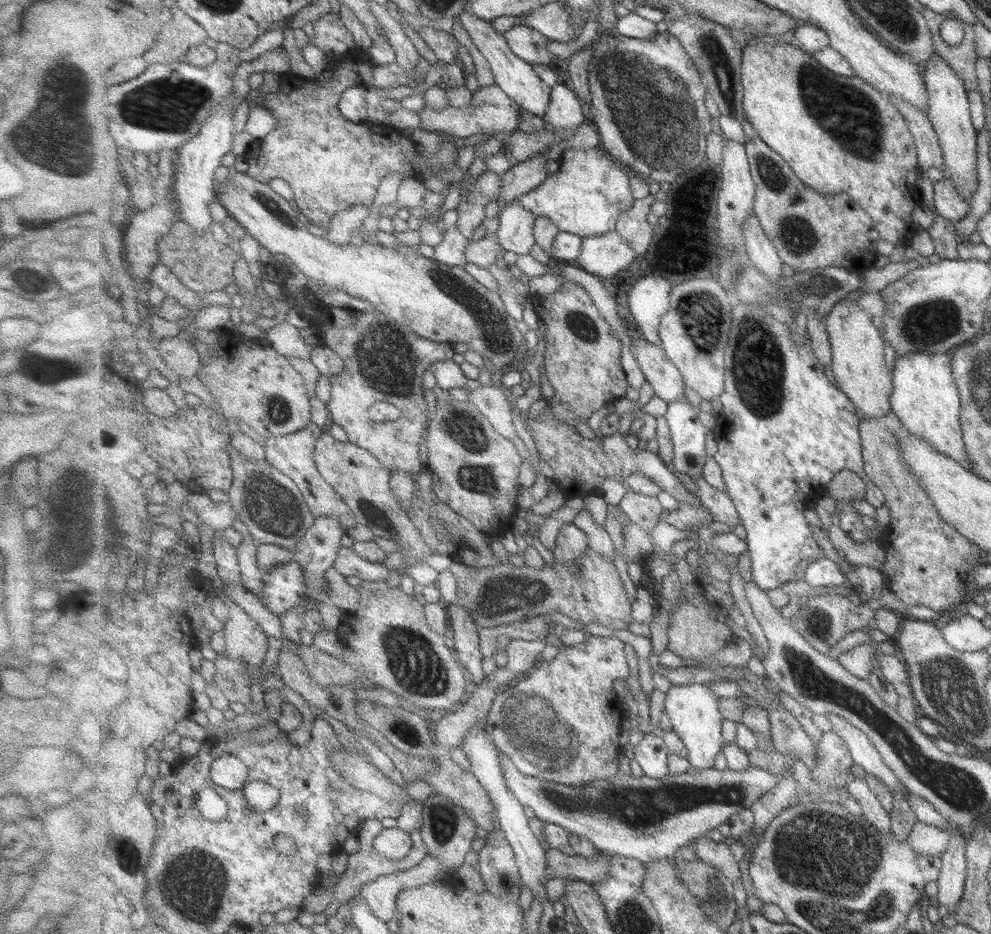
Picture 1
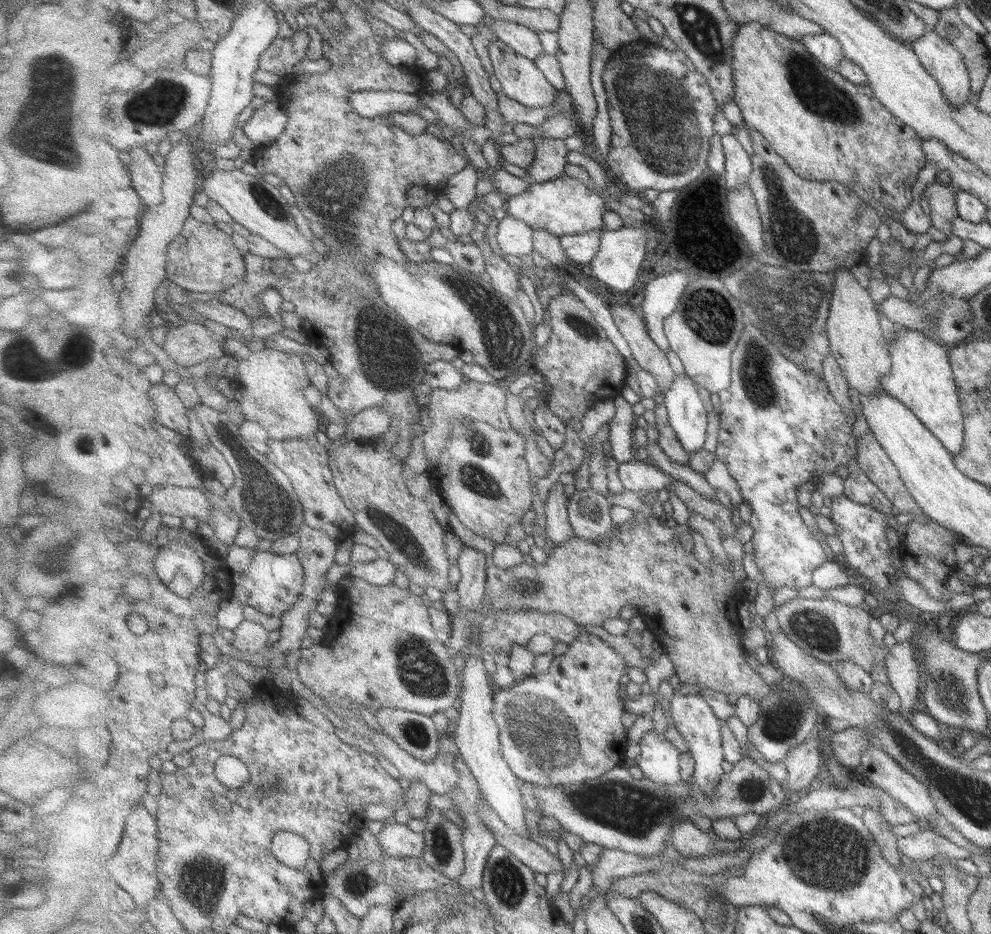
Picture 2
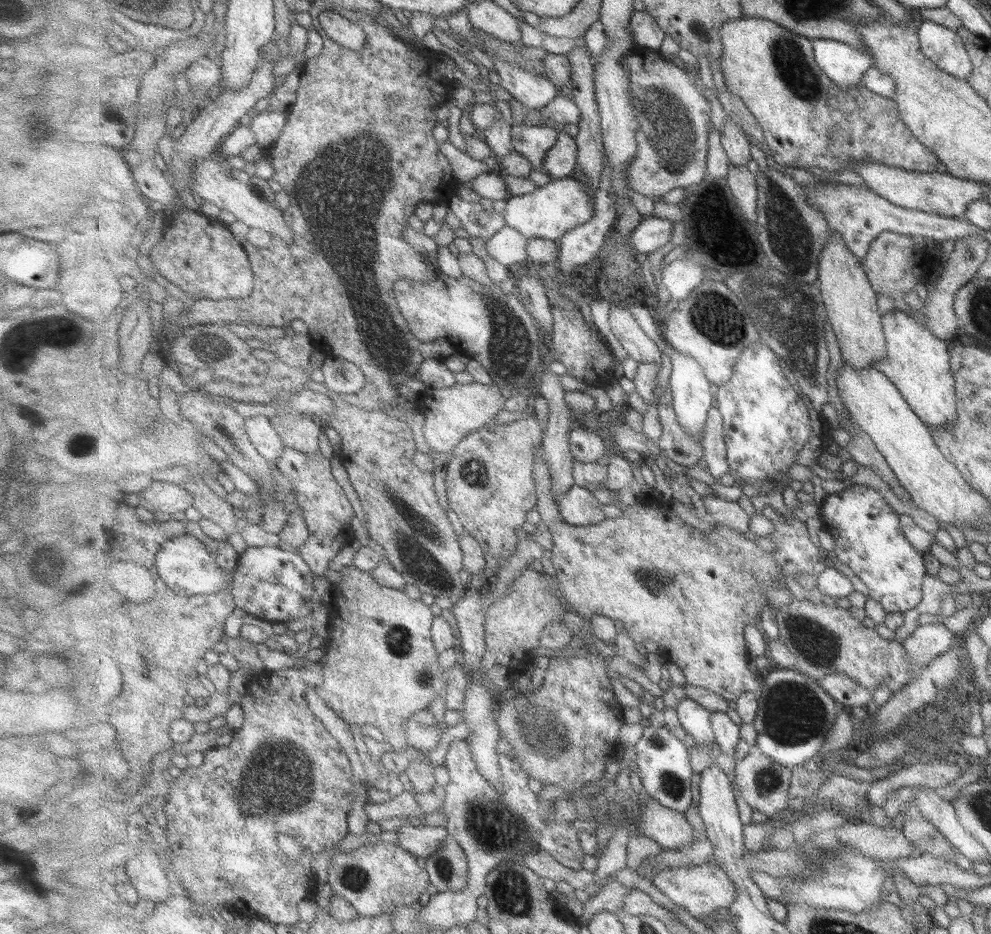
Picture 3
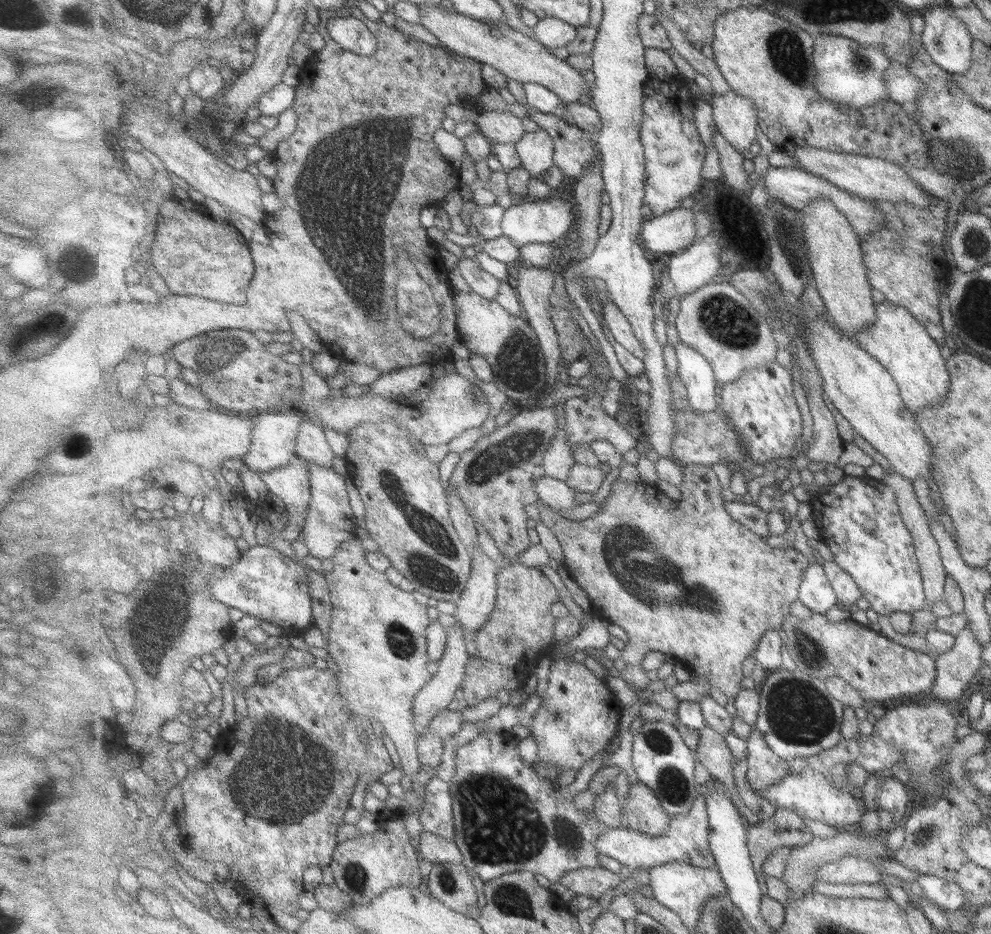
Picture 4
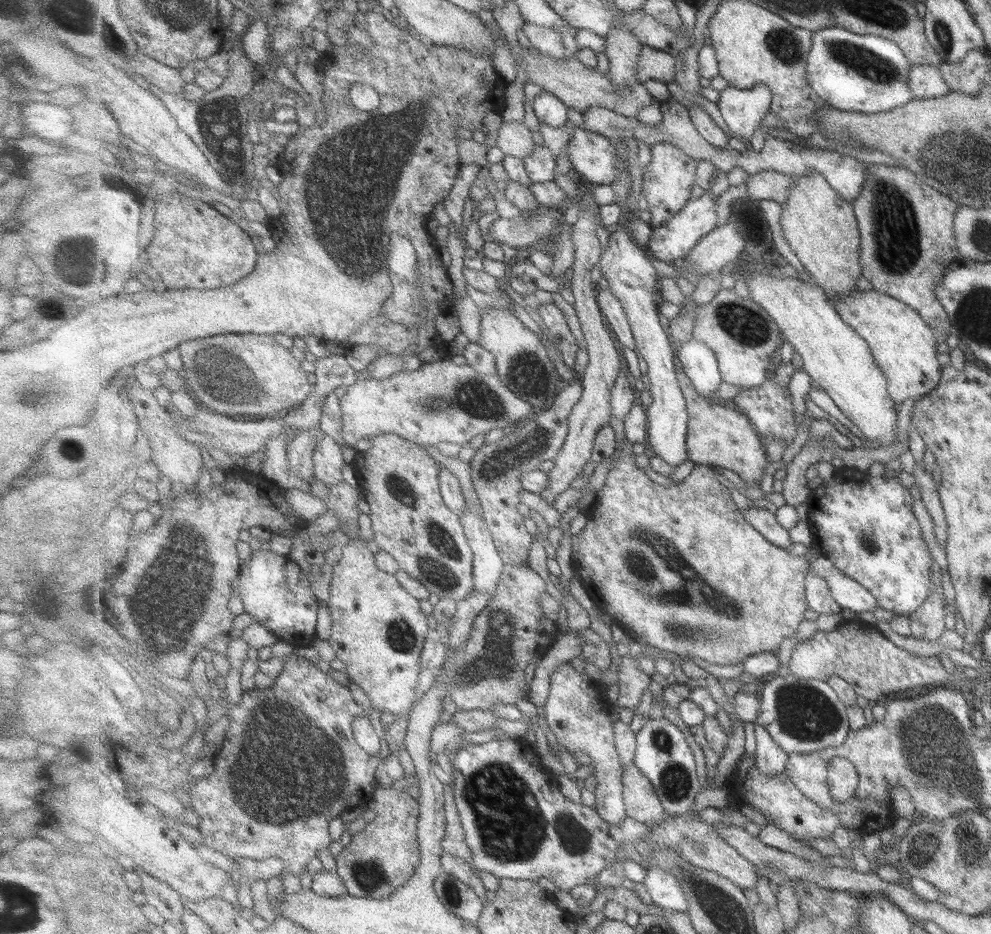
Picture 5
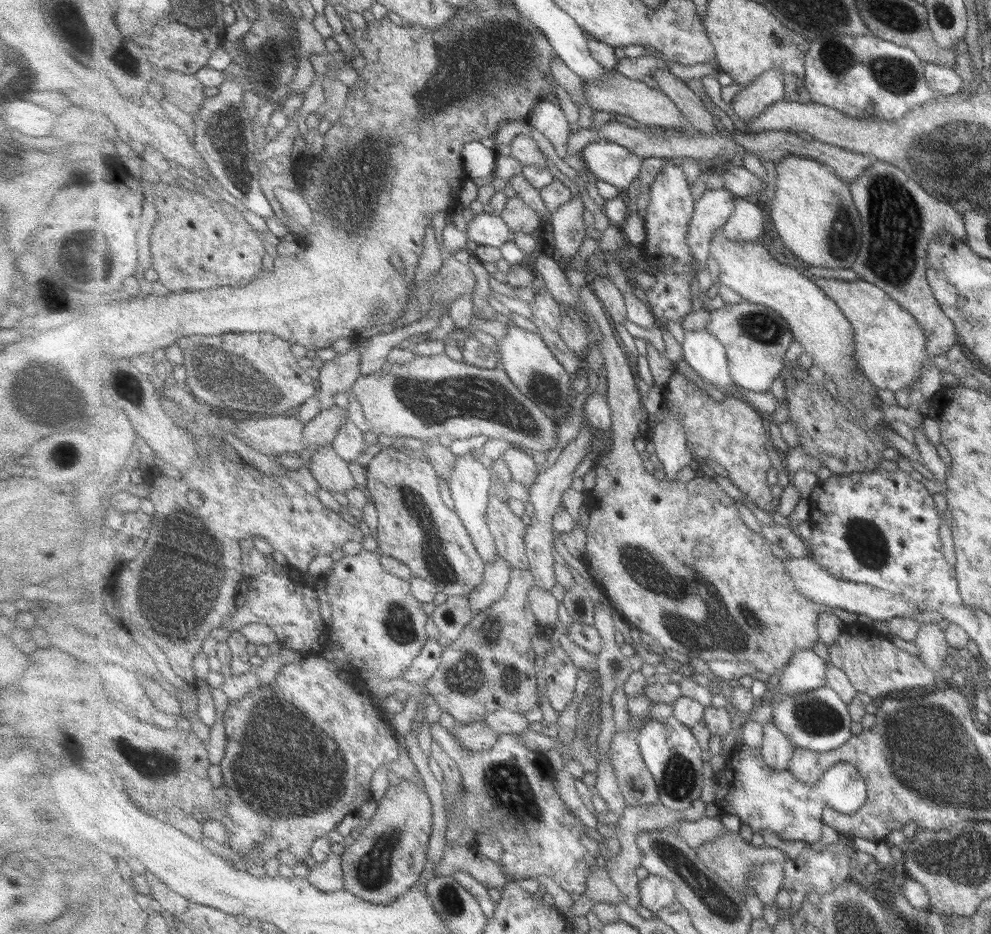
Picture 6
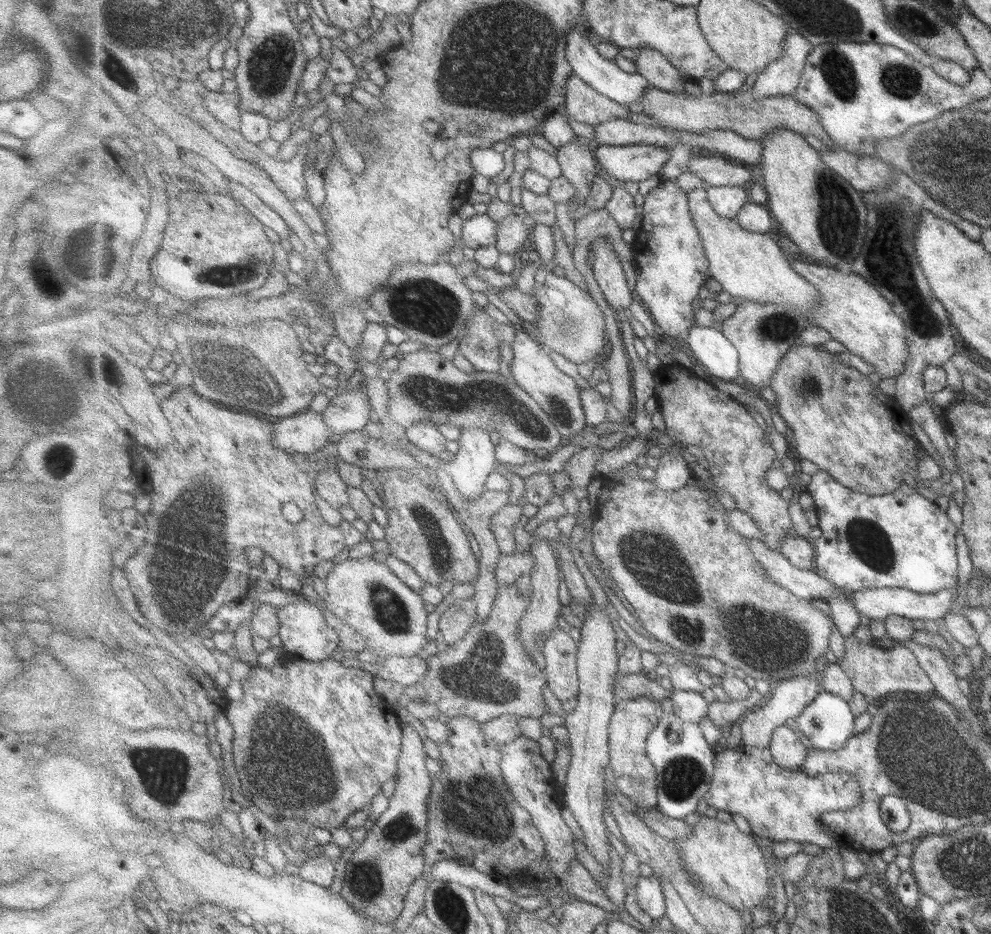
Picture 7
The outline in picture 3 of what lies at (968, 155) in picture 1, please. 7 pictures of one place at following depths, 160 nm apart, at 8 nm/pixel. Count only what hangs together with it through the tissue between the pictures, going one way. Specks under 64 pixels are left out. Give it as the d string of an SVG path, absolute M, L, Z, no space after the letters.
M921 21L918 25L923 54L945 72L961 80L969 79L974 63L959 31L933 21Z

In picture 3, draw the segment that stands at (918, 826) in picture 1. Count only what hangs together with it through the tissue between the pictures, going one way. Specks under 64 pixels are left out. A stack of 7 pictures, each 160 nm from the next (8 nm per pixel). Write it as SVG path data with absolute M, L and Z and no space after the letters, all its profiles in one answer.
M852 821L840 828L839 841L851 849L859 850L865 857L883 862L913 858L913 843L903 830L891 825L879 828L874 824Z

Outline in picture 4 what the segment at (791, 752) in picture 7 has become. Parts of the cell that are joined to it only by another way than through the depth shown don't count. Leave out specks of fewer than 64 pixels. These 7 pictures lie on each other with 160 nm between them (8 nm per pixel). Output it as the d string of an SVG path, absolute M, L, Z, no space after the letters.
M757 728L747 742L747 782L758 795L775 784L781 784L791 774L790 765L767 744L765 735Z

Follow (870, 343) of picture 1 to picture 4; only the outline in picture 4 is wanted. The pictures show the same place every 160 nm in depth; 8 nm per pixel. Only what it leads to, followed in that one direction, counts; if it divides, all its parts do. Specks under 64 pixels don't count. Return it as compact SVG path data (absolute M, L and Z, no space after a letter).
M828 198L812 200L801 215L812 282L824 302L827 320L855 339L857 332L871 330L878 319L861 238L851 221Z

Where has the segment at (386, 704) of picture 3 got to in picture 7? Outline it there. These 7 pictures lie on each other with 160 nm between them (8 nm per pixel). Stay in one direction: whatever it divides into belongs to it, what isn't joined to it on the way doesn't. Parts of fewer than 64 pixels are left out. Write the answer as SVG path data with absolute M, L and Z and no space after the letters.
M372 556L361 560L347 558L335 561L324 583L326 613L333 620L346 622L361 630L365 649L373 654L373 658L379 657L382 662L388 656L412 657L424 653L429 620L425 600L410 585L395 576L385 561L377 561Z

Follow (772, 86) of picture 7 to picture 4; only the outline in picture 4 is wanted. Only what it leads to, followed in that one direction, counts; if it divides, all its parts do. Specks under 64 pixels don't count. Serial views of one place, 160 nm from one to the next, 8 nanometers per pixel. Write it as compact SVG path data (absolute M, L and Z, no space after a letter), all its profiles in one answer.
M732 91L727 96L714 97L712 105L716 128L739 152L749 150L760 126L758 106Z

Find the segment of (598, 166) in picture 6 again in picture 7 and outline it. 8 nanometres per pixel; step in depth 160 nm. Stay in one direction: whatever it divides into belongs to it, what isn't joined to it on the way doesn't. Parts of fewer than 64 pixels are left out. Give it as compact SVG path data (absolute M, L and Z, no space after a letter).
M595 145L592 150L596 159L600 162L600 168L604 168L609 176L620 181L620 184L634 186L641 180L647 180L651 176L659 176L671 158L669 147L657 145Z

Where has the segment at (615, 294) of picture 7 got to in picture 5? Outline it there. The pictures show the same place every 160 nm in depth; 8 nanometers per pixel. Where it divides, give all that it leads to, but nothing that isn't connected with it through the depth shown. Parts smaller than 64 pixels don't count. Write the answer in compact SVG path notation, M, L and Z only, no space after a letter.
M610 289L599 290L598 302L605 315L605 319L609 323L615 338L623 345L631 350L637 349L637 344L632 333L630 322L627 319L626 313L623 310L621 302Z

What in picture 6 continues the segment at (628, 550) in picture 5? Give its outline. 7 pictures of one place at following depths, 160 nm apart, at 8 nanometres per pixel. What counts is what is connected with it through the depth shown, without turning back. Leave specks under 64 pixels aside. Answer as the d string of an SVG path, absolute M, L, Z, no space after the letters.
M588 283L578 290L579 296L583 303L585 303L585 310L595 319L597 327L603 333L603 340L599 344L598 349L604 359L604 366L606 370L606 383L608 396L607 402L612 410L612 441L611 449L601 460L599 460L596 468L596 485L589 491L589 496L595 499L595 506L598 508L591 510L589 513L589 524L586 531L588 532L588 541L586 544L586 551L583 556L583 561L587 565L588 572L594 577L594 585L597 589L601 590L609 601L615 604L618 610L621 610L624 620L635 626L638 630L649 634L655 642L654 648L657 650L676 650L682 655L687 655L692 658L700 658L705 662L710 660L722 661L737 661L750 662L756 666L756 670L765 672L769 675L779 676L784 668L791 662L793 655L799 650L811 650L817 642L820 641L818 622L821 614L825 611L826 607L817 604L813 600L809 600L803 596L797 589L797 584L791 579L791 572L787 570L785 561L775 557L771 552L771 542L765 536L757 535L739 516L739 507L734 504L734 500L725 494L723 488L719 487L717 482L713 481L711 477L697 474L690 481L667 481L659 480L653 473L648 472L643 467L643 460L635 448L635 440L637 433L643 429L646 415L643 408L643 398L637 390L637 383L635 384L635 374L633 368L629 364L629 355L625 354L626 350L621 347L621 342L615 334L614 322L611 320L602 301L599 300L597 294L592 290L591 285Z

